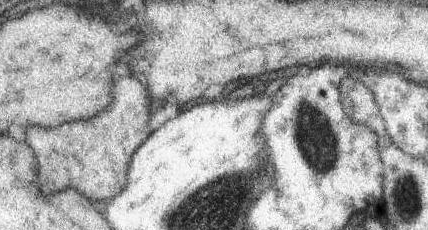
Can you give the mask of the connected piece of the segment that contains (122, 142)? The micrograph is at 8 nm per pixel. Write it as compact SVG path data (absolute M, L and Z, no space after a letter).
M115 78L111 82L111 104L103 108L103 112L95 114L95 118L73 122L73 124L61 124L57 128L39 128L39 126L27 126L25 128L25 143L32 150L36 162L37 178L35 184L45 196L53 196L65 188L72 188L83 194L91 201L103 200L107 202L115 198L127 182L127 164L133 156L135 149L149 136L149 110L147 104L147 90L145 86L135 78Z

